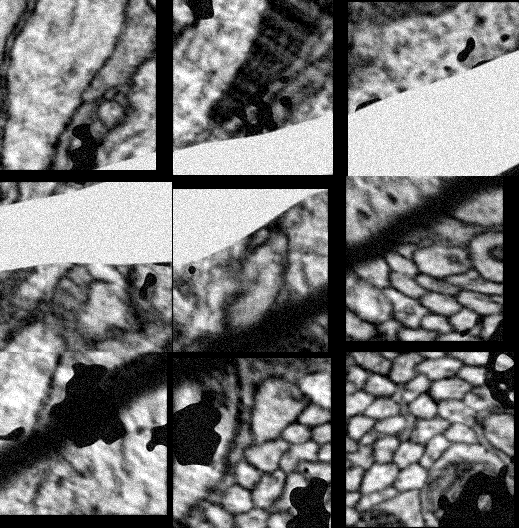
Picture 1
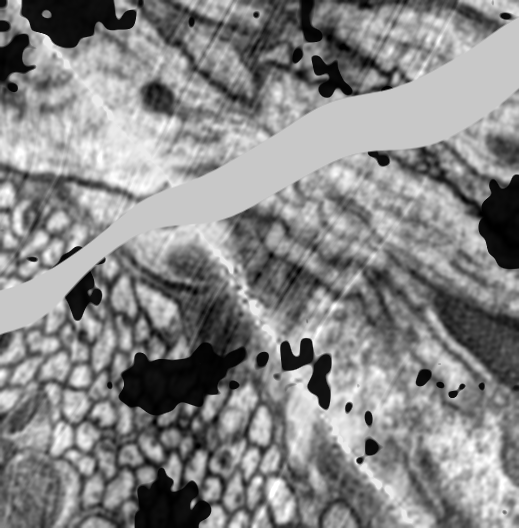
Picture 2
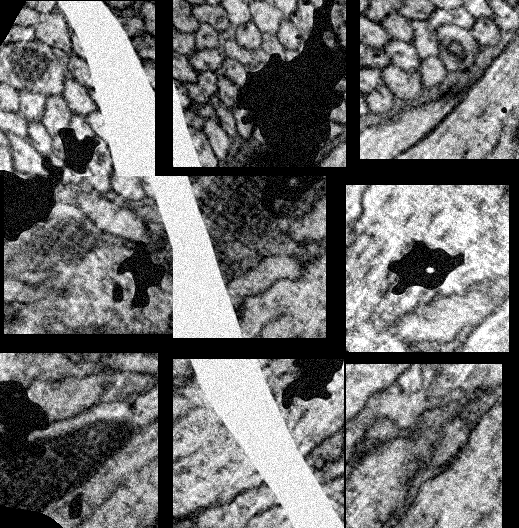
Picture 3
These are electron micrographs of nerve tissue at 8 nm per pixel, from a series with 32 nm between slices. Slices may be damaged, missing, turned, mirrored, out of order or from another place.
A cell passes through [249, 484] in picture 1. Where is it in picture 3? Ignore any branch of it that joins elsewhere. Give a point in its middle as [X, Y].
[380, 100]

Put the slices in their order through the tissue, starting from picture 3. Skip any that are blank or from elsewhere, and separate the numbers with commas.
3, 2, 1

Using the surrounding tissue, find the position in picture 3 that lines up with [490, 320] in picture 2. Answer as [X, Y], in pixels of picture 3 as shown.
[95, 461]

